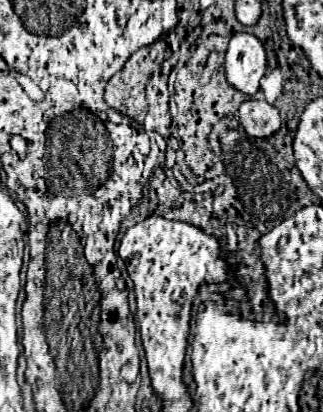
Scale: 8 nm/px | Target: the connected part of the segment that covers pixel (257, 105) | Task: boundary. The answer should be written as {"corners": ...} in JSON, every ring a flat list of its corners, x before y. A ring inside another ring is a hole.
{"corners":[[247,100,239,108,241,126,253,138,269,138,281,126,279,110,265,100]]}

